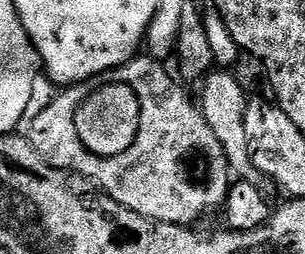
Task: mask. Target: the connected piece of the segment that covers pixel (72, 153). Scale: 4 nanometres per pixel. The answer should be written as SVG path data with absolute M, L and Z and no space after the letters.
M136 56L113 71L114 81L126 82L136 93L140 105L140 126L136 139L120 155L108 158L95 155L77 134L74 117L79 105L91 94L91 82L79 82L76 86L60 89L52 103L33 121L29 141L50 166L94 184L108 198L117 200L117 204L145 216L150 222L191 226L202 214L216 209L207 194L217 196L217 208L226 203L227 190L217 182L223 176L233 176L233 171L227 160L215 160L215 170L211 172L213 184L209 188L193 186L189 182L191 176L187 172L197 158L197 148L207 152L215 150L213 158L227 158L225 148L221 148L221 140L213 136L213 128L209 128L202 109L191 103L190 96L175 83L176 75L171 75L163 66L166 65L162 61L150 56Z

